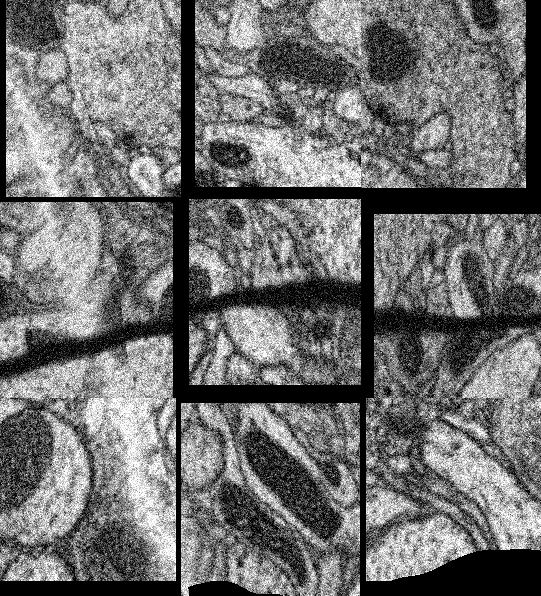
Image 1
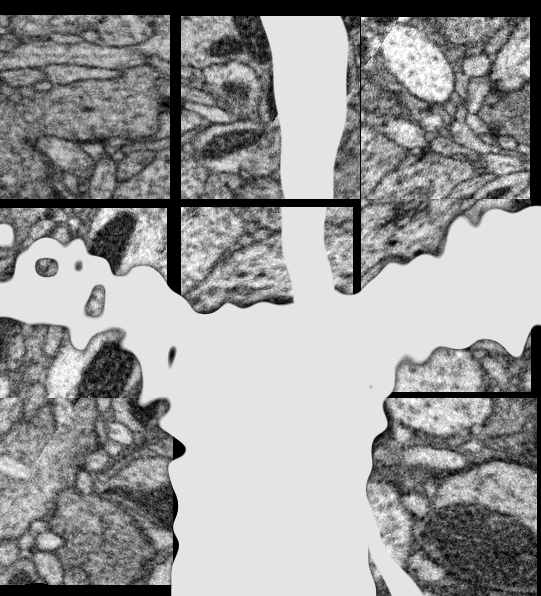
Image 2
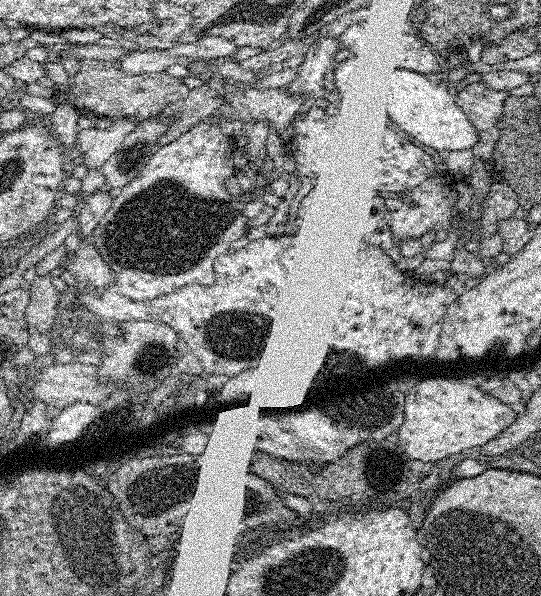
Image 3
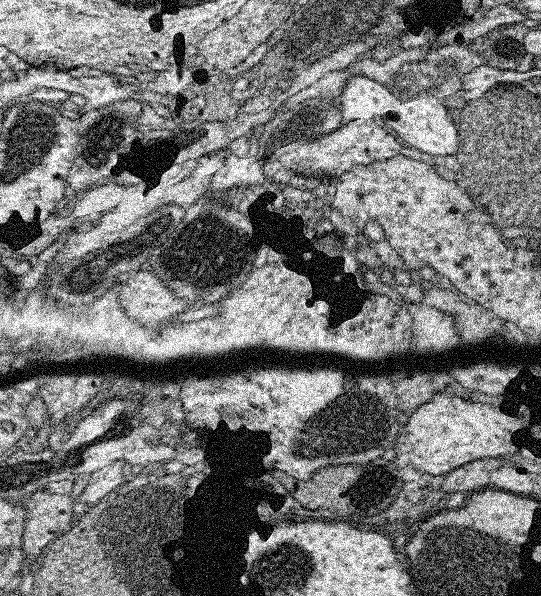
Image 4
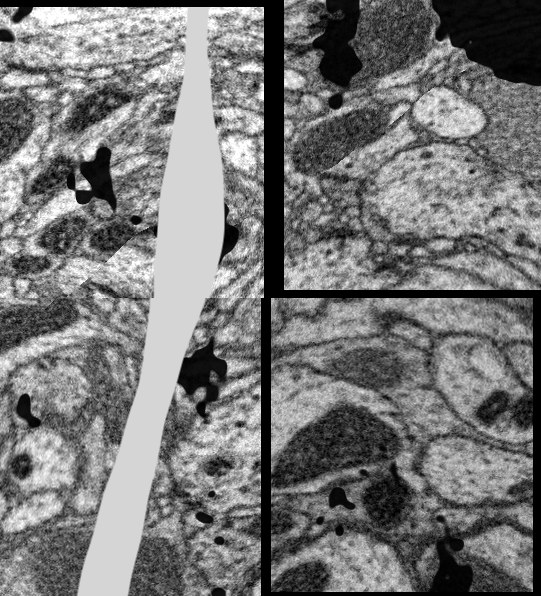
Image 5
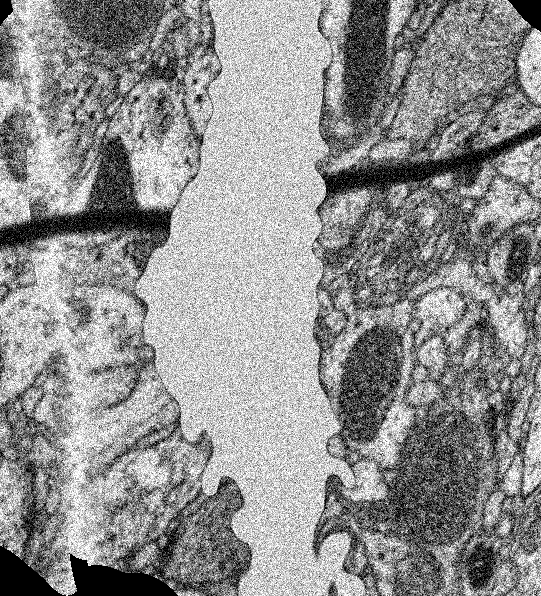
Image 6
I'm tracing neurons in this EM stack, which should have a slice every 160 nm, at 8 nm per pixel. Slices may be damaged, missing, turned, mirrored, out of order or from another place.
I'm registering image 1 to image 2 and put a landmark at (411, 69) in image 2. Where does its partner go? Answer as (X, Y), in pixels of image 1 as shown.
(482, 380)

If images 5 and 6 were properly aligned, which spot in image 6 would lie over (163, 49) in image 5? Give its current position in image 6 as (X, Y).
(540, 338)

